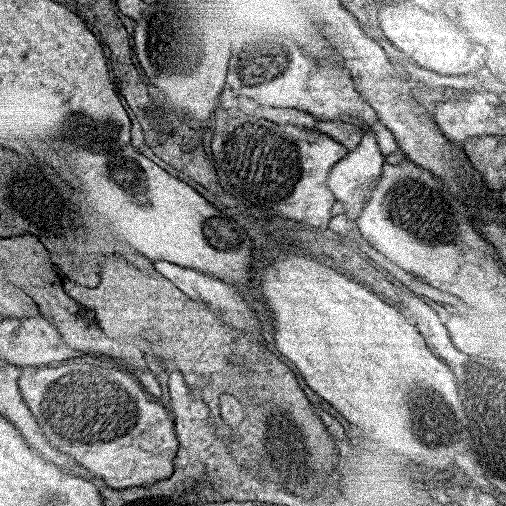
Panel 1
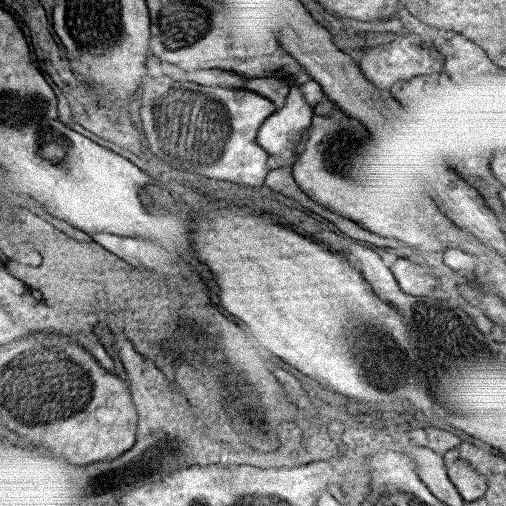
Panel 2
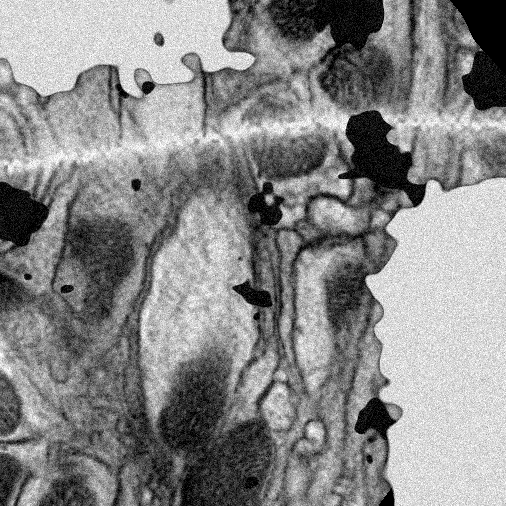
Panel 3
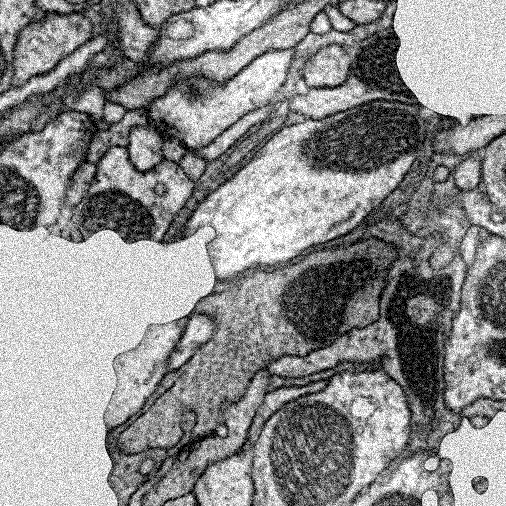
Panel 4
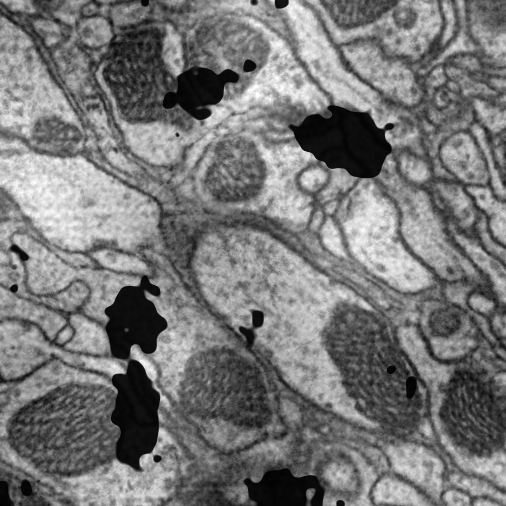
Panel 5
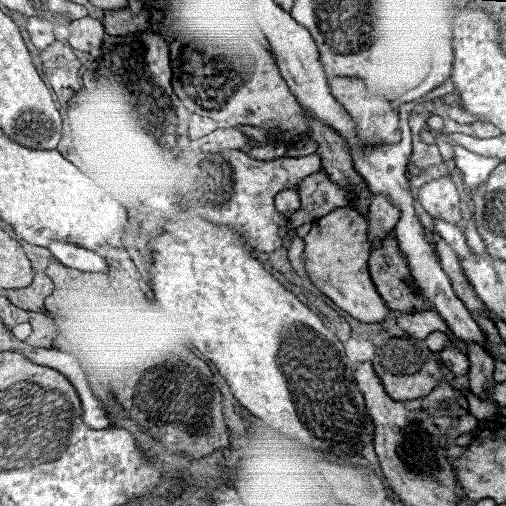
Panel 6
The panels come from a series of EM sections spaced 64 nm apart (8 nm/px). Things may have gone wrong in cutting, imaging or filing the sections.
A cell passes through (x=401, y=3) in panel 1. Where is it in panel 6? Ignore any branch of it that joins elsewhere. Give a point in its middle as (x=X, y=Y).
(x=378, y=121)

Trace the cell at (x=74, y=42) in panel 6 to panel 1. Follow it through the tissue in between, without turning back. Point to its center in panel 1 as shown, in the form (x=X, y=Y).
(x=129, y=4)

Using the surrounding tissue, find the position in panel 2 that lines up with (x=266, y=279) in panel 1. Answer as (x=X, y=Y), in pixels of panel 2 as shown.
(x=208, y=242)

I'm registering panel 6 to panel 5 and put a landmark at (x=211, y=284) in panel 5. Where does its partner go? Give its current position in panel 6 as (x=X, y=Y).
(x=175, y=295)

